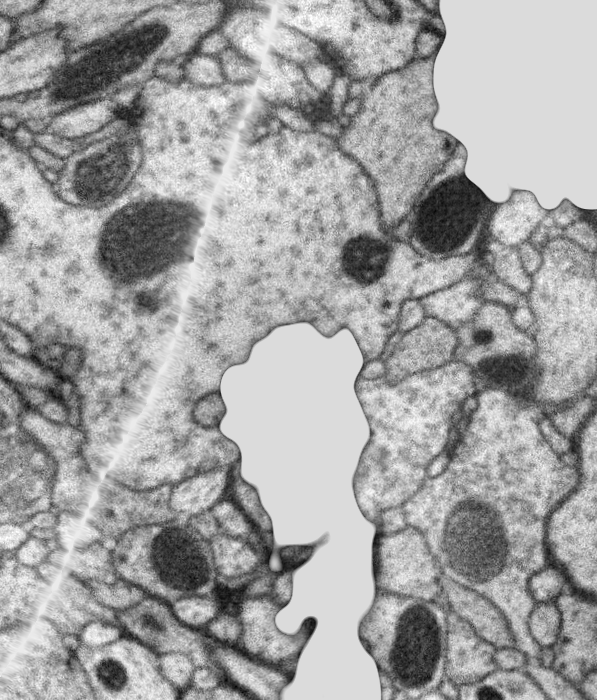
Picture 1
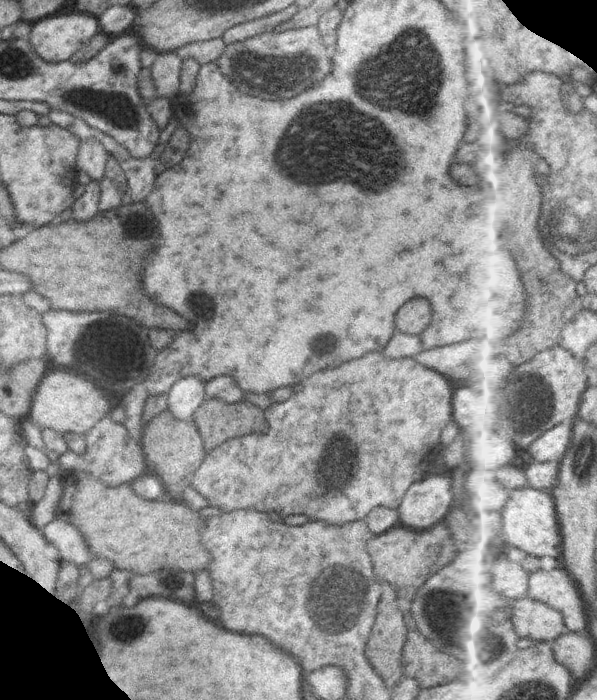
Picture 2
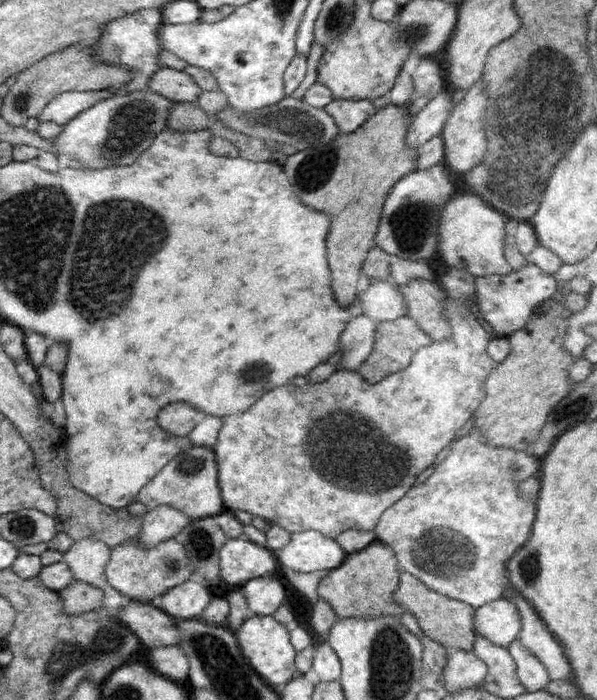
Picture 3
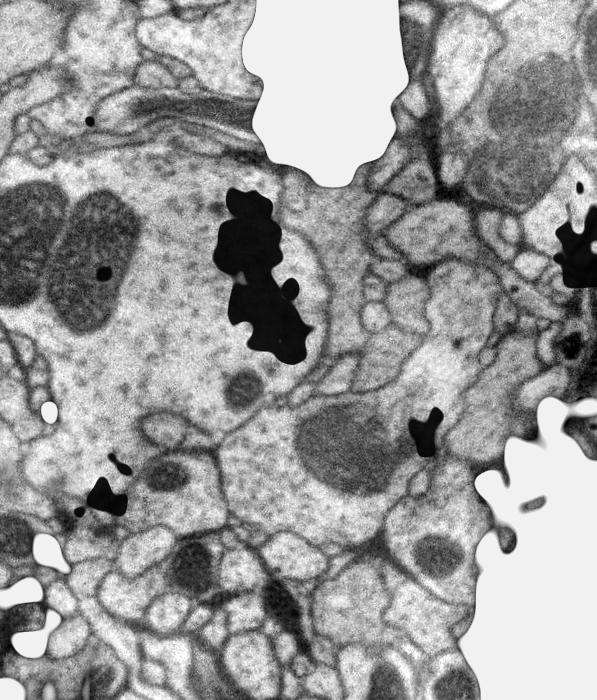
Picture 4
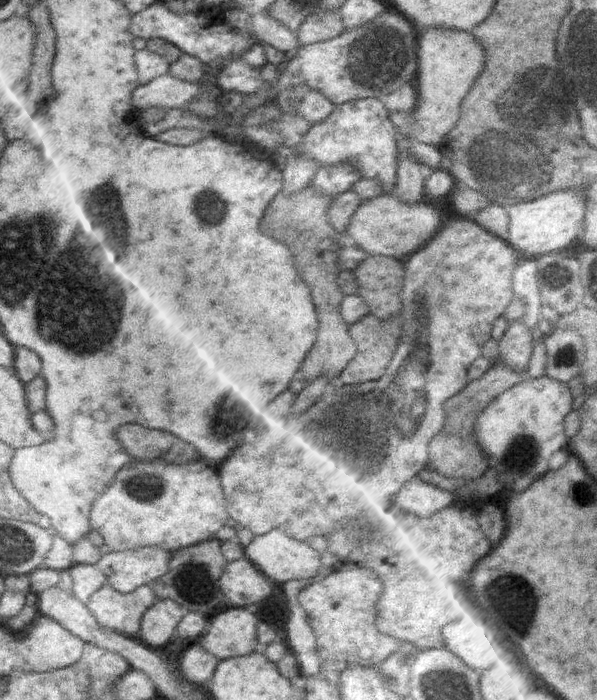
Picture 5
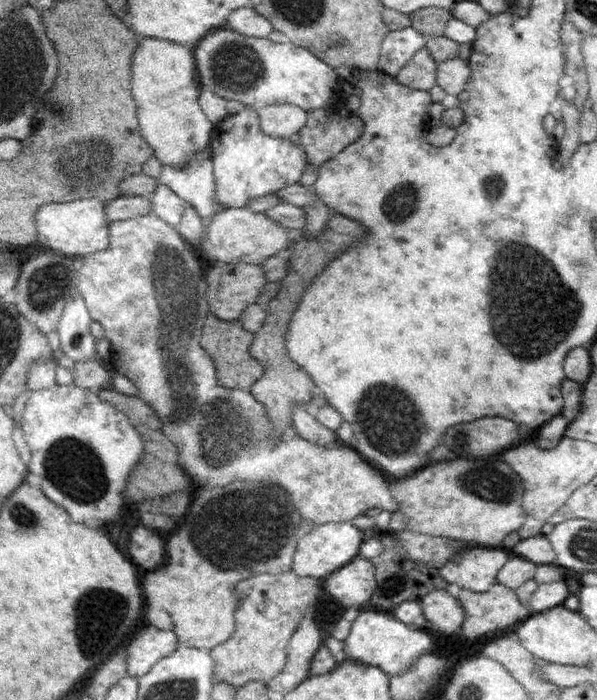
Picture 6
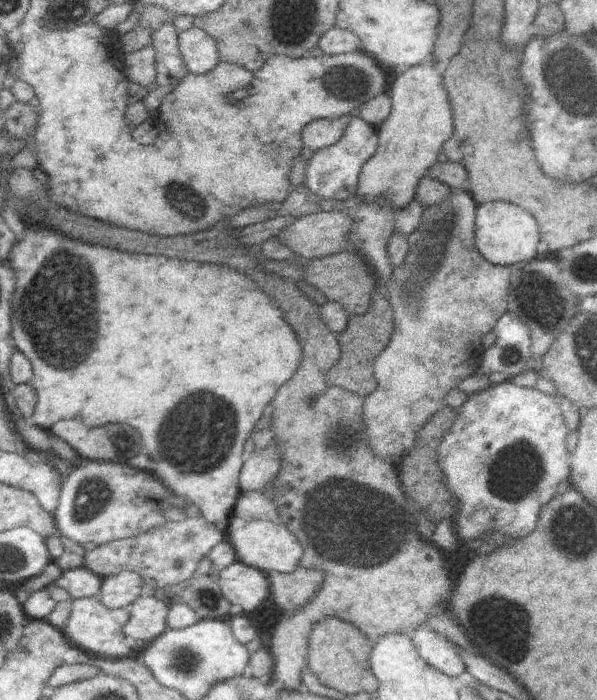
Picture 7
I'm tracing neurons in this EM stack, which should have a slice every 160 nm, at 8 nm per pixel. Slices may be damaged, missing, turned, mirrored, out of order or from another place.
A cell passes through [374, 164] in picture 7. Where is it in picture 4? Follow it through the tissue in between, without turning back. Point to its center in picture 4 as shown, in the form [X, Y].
[465, 40]

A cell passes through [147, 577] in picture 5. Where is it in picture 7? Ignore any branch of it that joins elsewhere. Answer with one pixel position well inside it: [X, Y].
[119, 591]

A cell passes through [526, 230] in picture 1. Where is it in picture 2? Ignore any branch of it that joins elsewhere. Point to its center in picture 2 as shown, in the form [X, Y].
[67, 402]

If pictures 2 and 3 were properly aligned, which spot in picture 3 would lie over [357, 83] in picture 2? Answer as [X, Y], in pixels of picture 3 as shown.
[66, 212]

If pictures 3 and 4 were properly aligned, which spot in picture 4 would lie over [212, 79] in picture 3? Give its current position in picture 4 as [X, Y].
[201, 75]

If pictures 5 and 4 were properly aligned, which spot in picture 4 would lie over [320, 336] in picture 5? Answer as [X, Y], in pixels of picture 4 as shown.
[322, 342]

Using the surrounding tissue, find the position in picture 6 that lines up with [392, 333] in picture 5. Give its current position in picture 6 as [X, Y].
[202, 339]

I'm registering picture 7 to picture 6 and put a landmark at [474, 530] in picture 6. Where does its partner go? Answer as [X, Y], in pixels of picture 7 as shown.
[123, 534]

